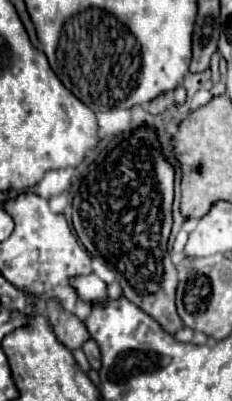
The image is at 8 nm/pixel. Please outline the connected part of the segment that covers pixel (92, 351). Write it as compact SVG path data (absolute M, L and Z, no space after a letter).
M90 338L88 342L84 342L82 350L84 350L84 354L86 354L90 366L92 366L94 370L98 370L98 368L100 368L100 348L98 348L98 344Z

